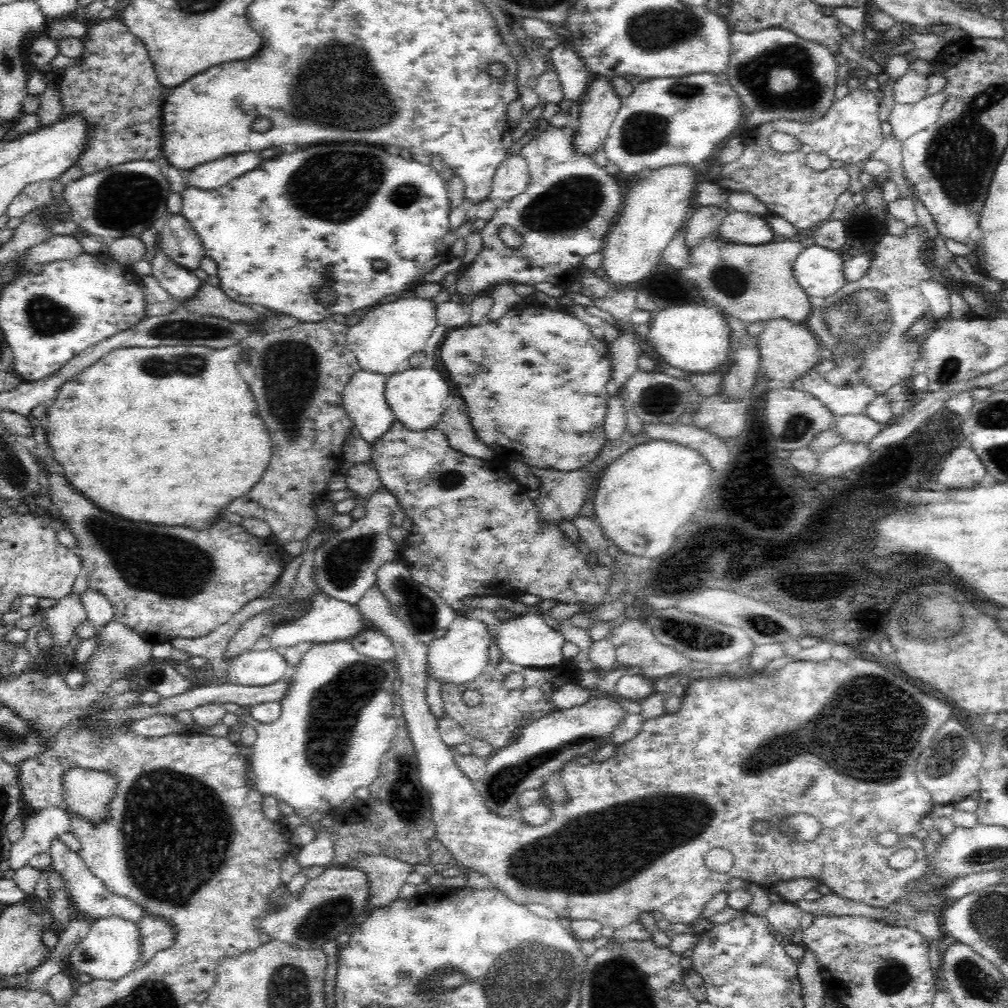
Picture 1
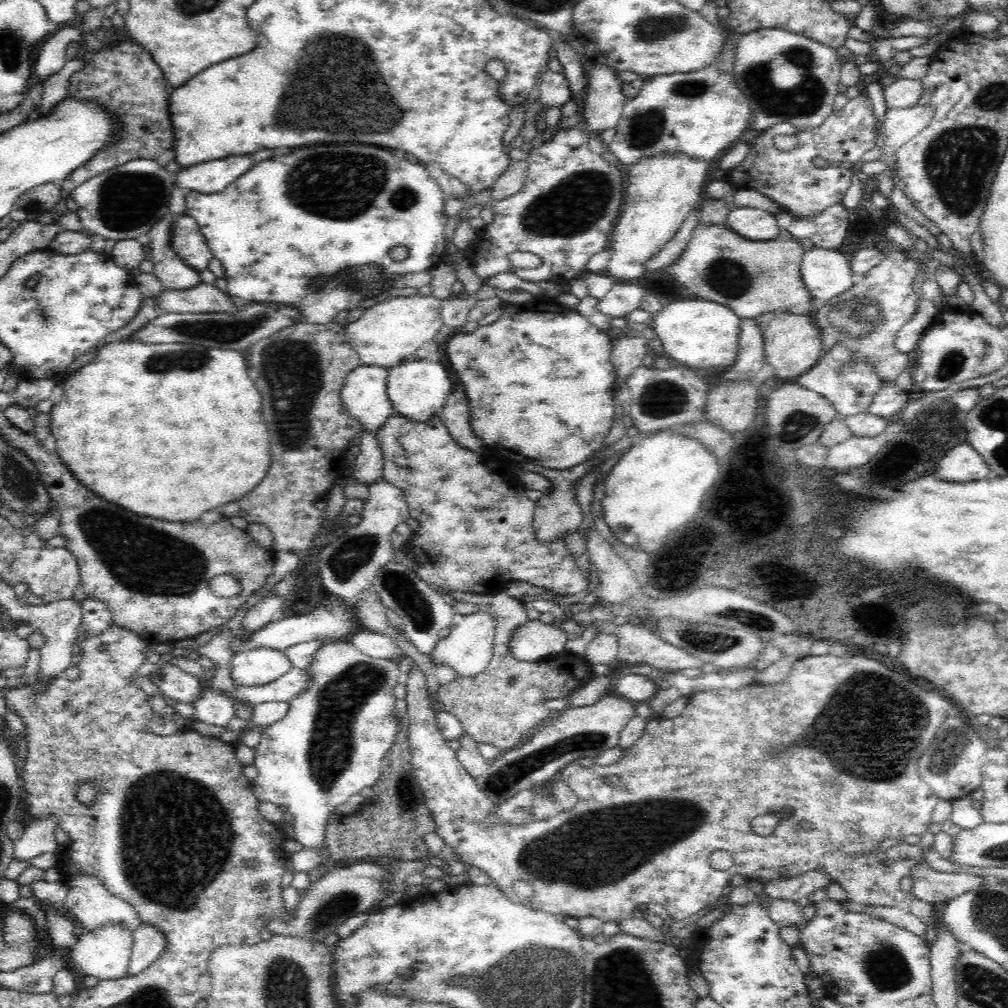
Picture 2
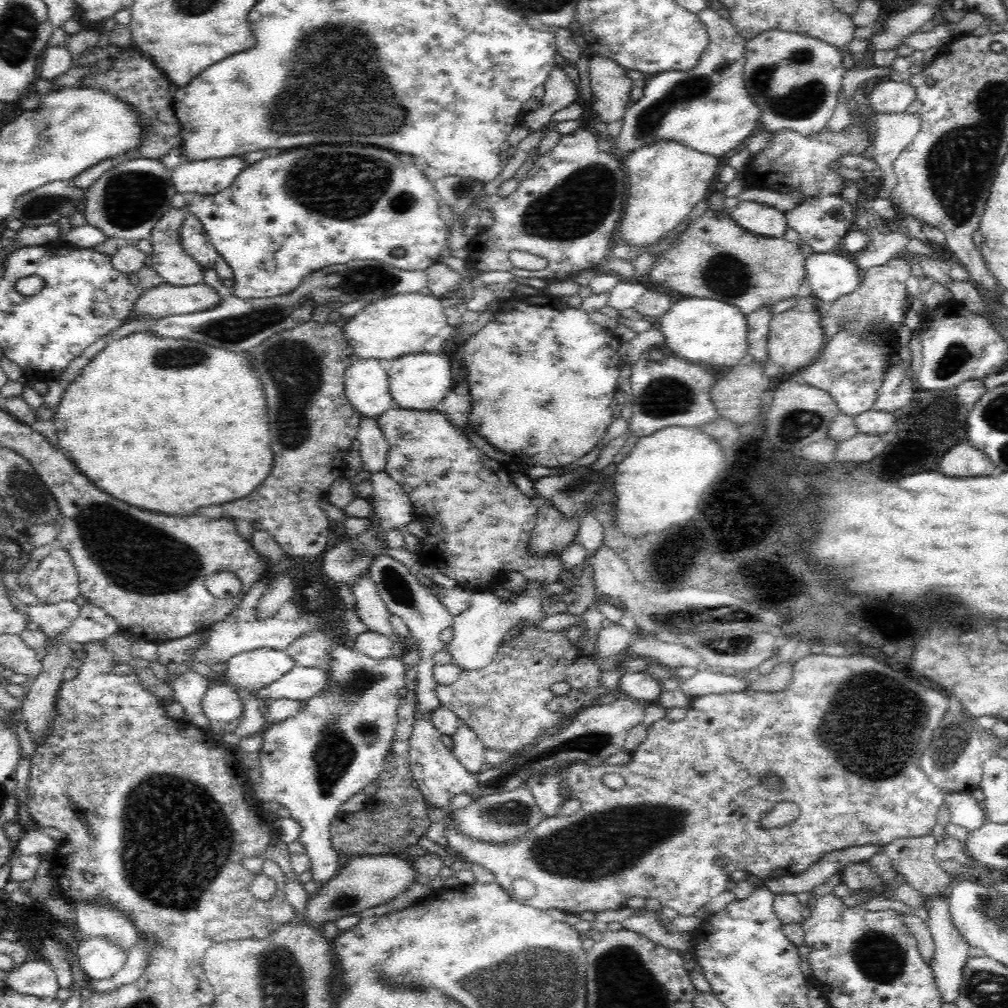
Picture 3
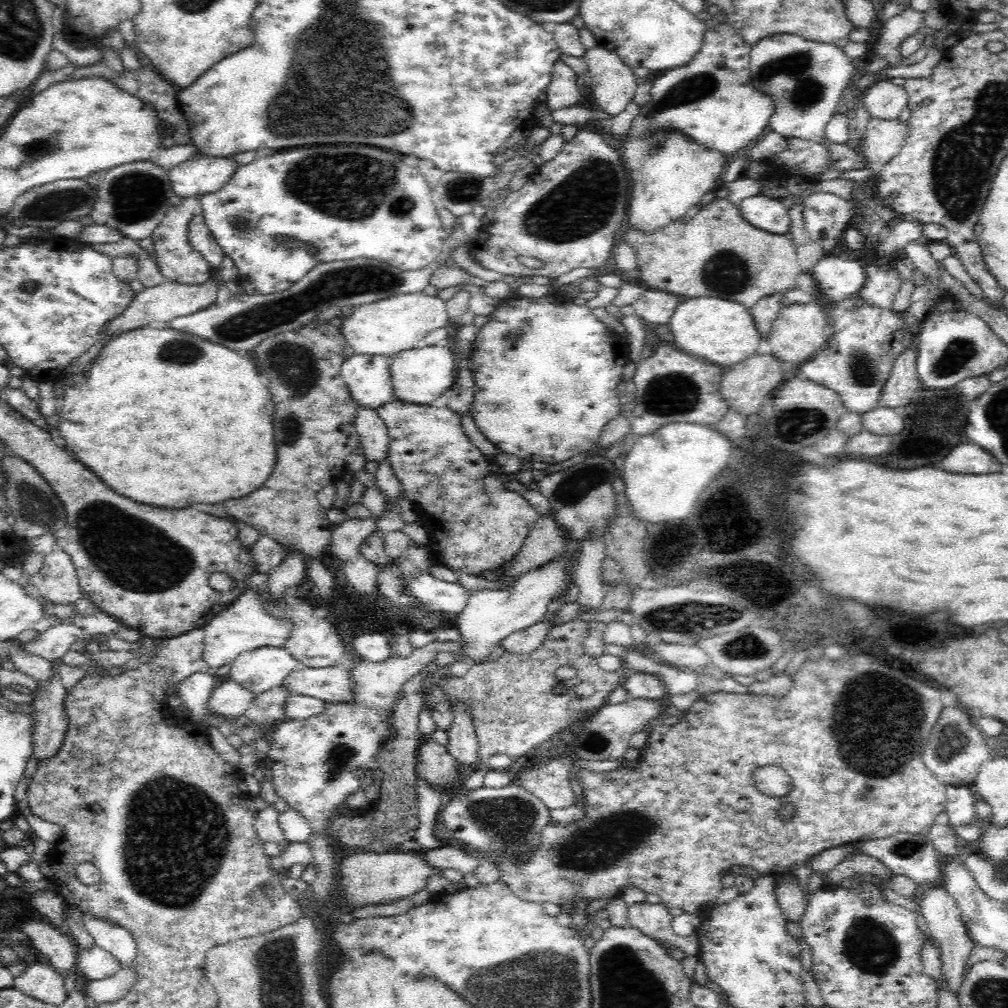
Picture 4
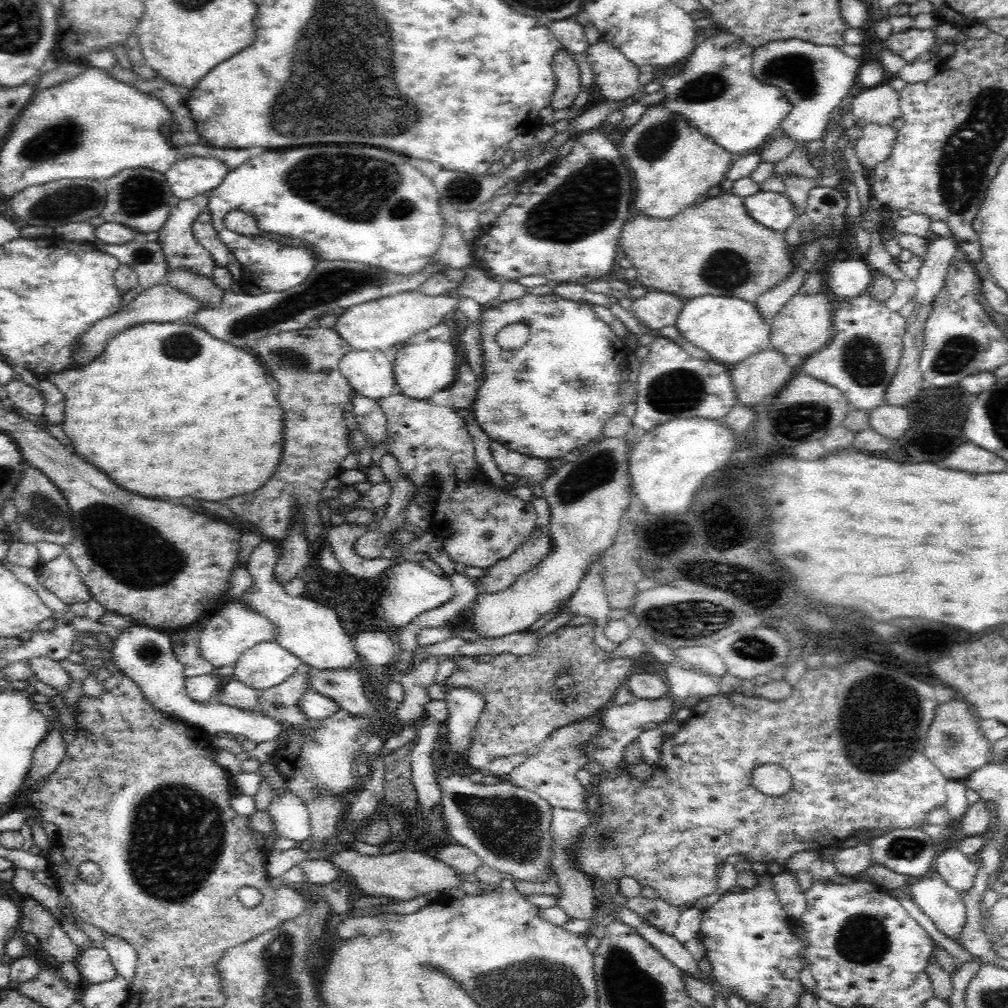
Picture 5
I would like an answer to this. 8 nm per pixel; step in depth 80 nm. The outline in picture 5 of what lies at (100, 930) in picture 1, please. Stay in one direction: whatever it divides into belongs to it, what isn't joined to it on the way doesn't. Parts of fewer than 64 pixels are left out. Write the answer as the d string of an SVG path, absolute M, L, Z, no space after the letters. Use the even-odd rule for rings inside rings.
M89 947L81 950L76 960L76 968L88 984L108 982L117 975L117 970L104 947Z

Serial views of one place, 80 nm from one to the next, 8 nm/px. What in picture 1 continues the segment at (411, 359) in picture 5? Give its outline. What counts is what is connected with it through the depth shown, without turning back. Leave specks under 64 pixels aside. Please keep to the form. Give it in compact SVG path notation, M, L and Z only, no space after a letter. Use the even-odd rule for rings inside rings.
M410 367L387 377L385 398L394 418L410 430L426 430L436 426L437 422L447 409L449 401L450 384L444 380L441 370L436 367Z

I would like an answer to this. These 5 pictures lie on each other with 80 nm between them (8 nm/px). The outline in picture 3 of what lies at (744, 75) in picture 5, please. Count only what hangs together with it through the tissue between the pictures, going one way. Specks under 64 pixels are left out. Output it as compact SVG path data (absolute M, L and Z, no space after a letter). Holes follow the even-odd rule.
M706 7L697 13L699 19L707 26L709 41L705 51L700 55L699 61L690 70L667 70L658 73L645 84L644 96L627 108L622 118L622 128L615 138L616 147L622 150L620 158L626 158L628 152L638 147L649 145L659 140L680 142L686 147L710 154L714 157L722 157L723 154L734 150L754 134L754 130L760 129L760 116L762 109L754 101L754 97L748 93L744 85L744 64L746 64L747 40L739 33L730 19L724 19L718 15L718 11Z

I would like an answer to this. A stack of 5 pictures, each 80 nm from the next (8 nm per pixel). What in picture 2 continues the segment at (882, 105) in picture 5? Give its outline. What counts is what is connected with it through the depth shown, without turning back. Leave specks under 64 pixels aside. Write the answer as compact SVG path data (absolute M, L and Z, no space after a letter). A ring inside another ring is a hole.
M896 78L882 87L887 109L916 105L923 93L920 79Z

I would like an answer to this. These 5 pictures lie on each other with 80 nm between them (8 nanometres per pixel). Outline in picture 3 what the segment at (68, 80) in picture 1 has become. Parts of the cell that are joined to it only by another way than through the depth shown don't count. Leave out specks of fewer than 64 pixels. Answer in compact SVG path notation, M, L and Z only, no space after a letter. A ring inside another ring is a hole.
M130 51L129 57L112 58L113 67L108 71L96 71L88 73L82 80L80 87L90 86L98 89L104 89L118 99L132 105L140 113L140 123L142 123L142 135L144 135L144 144L134 150L134 153L125 153L116 160L110 159L110 162L102 162L100 165L92 166L83 174L74 178L73 184L77 188L90 189L96 180L108 172L112 166L120 162L128 162L136 158L148 158L160 160L168 154L173 148L182 147L182 135L180 132L180 121L174 113L174 87L167 76L153 63L148 56L142 53Z

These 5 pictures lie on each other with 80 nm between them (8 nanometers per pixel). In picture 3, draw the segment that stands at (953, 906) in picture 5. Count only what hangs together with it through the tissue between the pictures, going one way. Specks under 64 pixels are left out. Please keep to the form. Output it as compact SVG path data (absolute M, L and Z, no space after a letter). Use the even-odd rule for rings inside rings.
M933 896L928 898L926 908L928 911L928 929L933 936L934 946L934 960L930 965L936 985L940 989L940 999L943 1002L955 1002L958 1000L960 988L962 984L962 968L966 964L966 960L970 958L970 944L959 932L959 929L954 926L952 919L950 919L950 901L949 897Z

